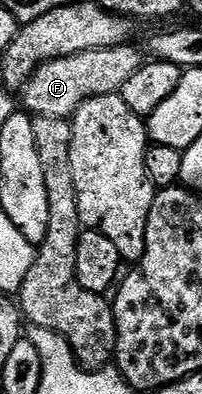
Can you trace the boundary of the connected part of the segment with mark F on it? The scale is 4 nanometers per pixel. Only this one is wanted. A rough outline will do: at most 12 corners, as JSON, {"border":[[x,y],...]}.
{"border":[[127,42],[49,60],[23,86],[31,117],[65,120],[121,93],[144,63]]}

